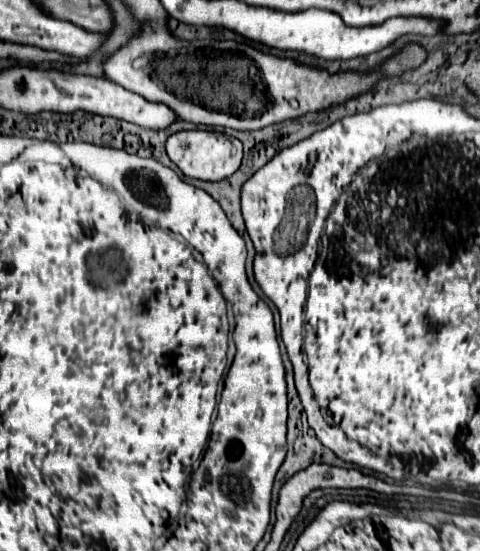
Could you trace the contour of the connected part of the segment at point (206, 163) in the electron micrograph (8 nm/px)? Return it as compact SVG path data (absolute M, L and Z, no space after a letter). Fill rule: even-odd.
M180 131L166 139L166 153L178 165L178 169L190 179L202 181L220 181L238 171L242 153L234 143L218 131Z

